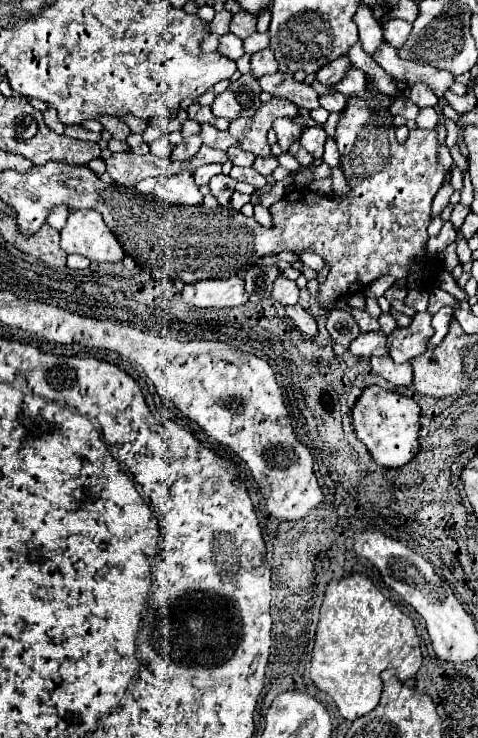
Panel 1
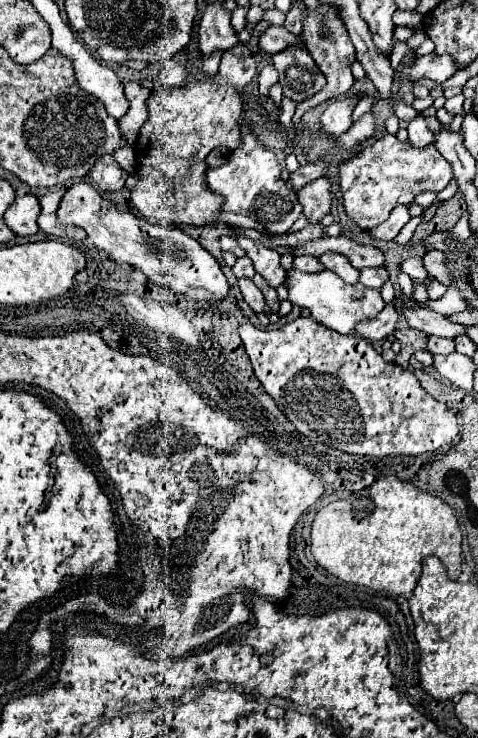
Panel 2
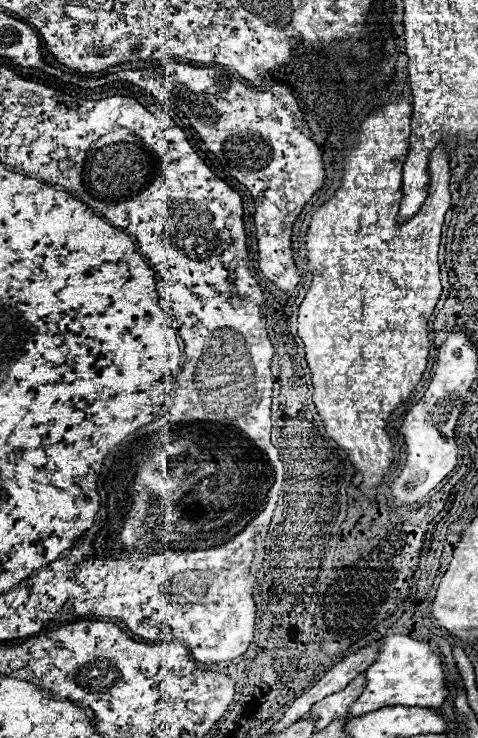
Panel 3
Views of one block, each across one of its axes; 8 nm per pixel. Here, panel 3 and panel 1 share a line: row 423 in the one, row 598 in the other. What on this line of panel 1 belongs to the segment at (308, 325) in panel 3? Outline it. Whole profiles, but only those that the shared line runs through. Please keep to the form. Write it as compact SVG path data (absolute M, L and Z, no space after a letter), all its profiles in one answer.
M350 574L340 580L328 582L320 606L320 622L316 626L310 678L318 690L332 696L340 714L346 720L356 720L378 706L383 689L380 678L382 670L394 668L396 676L402 682L406 682L408 678L416 676L420 664L422 664L422 652L414 622L394 602L390 602L366 574Z

